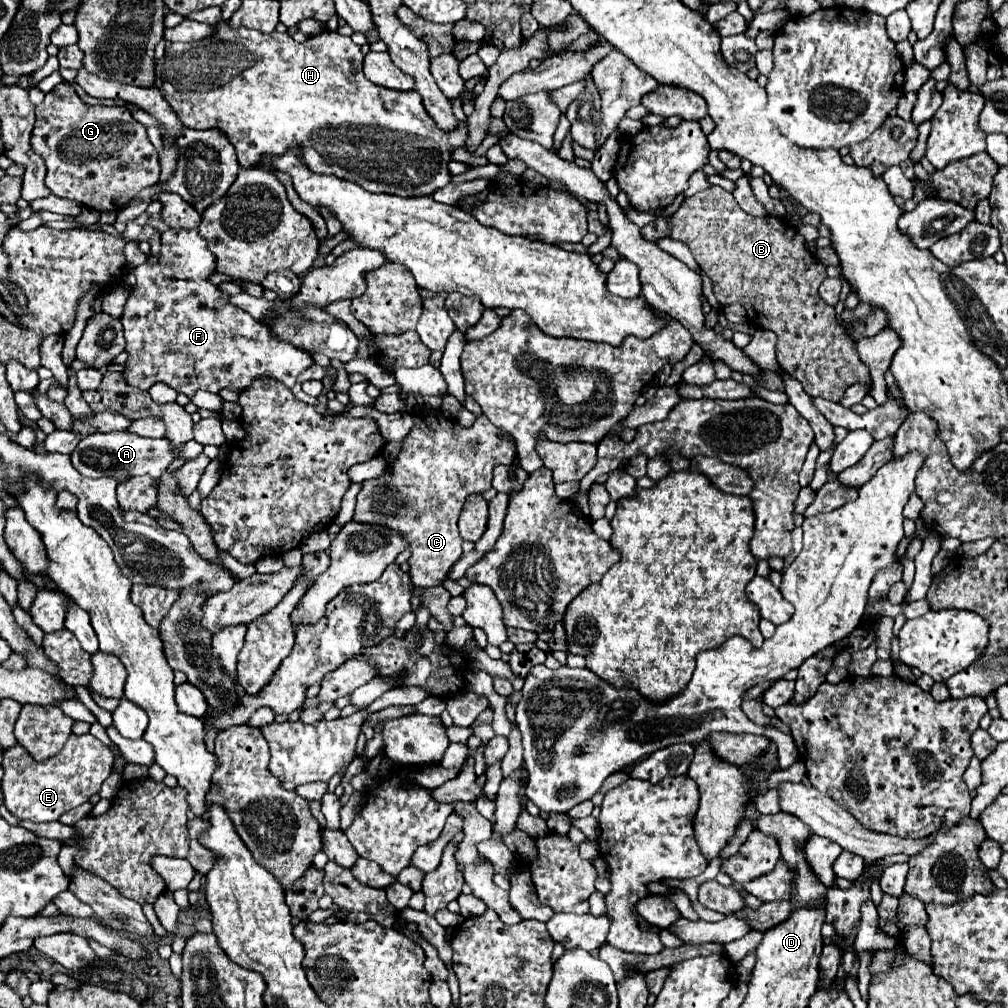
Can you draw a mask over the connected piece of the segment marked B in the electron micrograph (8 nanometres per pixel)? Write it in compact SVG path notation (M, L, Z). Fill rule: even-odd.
M710 186L694 196L686 196L678 212L668 218L668 226L670 238L684 242L702 272L712 280L714 296L718 298L718 302L724 306L732 302L742 304L748 312L748 320L752 326L776 334L778 364L804 386L808 396L820 396L832 402L840 402L842 394L850 384L860 382L866 384L868 390L872 388L870 372L866 364L862 364L862 360L858 358L854 340L836 320L834 308L828 306L818 294L818 286L826 278L826 268L814 254L808 252L806 240L794 226L786 224L782 218L756 218L746 214L734 200L732 192L726 192L720 186Z

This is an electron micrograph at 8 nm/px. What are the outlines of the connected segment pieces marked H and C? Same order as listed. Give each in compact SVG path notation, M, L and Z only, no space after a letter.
M218 22L216 24L216 34L210 40L200 40L200 42L190 42L190 44L174 42L174 44L168 46L164 58L160 62L156 62L156 86L160 88L162 96L166 96L166 102L174 108L174 112L186 124L186 128L194 128L194 130L220 128L228 136L232 146L236 148L238 162L244 168L256 164L264 156L266 158L278 156L282 152L286 152L286 148L290 148L294 144L300 144L302 146L302 156L304 156L306 164L310 164L310 168L314 168L314 172L332 172L334 176L342 176L344 180L352 180L352 182L360 184L362 188L366 188L370 192L386 192L386 194L396 194L396 196L426 196L426 194L436 192L438 188L442 188L450 182L448 162L452 160L452 152L456 148L466 148L466 144L468 144L468 122L458 120L456 128L452 128L448 132L440 130L438 124L428 116L428 112L422 104L422 96L416 90L400 92L400 90L390 90L390 88L376 86L370 80L366 80L362 71L364 57L360 46L356 46L350 38L338 36L336 32L330 32L330 30L324 30L316 36L310 36L306 42L296 44L288 34L274 32L274 34L268 36L268 34L258 32L258 30L246 30L246 28L232 30L226 22Z
M420 410L414 414L416 424L410 434L402 440L402 448L398 456L388 464L386 472L376 480L364 480L362 490L356 498L354 520L366 524L380 524L384 522L388 528L396 530L406 542L412 552L408 558L410 564L410 578L414 586L430 588L438 586L446 580L452 566L462 556L462 536L458 532L458 516L462 510L464 500L470 494L482 494L492 488L492 472L496 466L510 466L516 456L514 442L500 436L500 430L486 420L486 416L478 416L470 428L460 426L456 420L446 418L442 410Z

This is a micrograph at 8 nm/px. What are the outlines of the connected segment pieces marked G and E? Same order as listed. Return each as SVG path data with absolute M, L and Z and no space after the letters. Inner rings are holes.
M68 82L58 84L46 94L44 102L36 106L36 124L30 144L46 162L46 186L50 192L76 200L86 208L118 212L144 188L158 184L158 152L146 128L136 122L126 108L116 114L114 106L90 106L82 102Z
M72 734L62 754L52 756L52 760L44 760L42 764L34 762L32 756L18 744L4 752L4 806L18 818L30 822L50 822L58 820L70 808L76 808L92 794L96 794L102 782L112 774L112 752L92 734L76 736Z

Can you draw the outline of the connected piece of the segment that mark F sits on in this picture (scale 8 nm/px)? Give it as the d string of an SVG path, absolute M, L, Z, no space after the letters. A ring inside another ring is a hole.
M166 230L166 232L162 234L162 250L160 250L158 262L152 264L152 262L148 260L146 264L134 268L134 274L136 274L136 288L130 292L130 298L128 298L126 308L124 308L124 314L122 314L122 318L120 318L120 322L122 322L122 326L124 326L124 334L126 334L126 352L130 354L128 360L126 360L126 370L124 370L128 384L138 386L138 388L142 388L142 390L148 390L154 382L166 382L166 384L172 386L176 392L184 392L188 398L190 398L196 390L208 390L208 392L218 394L218 390L228 388L228 390L234 390L234 392L242 392L242 390L248 388L248 384L250 384L254 378L258 378L258 376L274 376L276 380L280 380L280 382L284 382L288 388L292 388L292 386L296 384L296 376L298 376L302 370L306 370L308 366L314 364L312 356L306 354L306 352L302 352L302 350L298 350L298 348L294 348L294 346L288 344L288 342L276 340L274 334L272 334L264 324L260 324L258 320L254 320L254 318L252 318L248 312L244 312L242 308L230 304L228 296L222 294L214 284L208 282L208 276L210 276L212 272L214 272L214 256L208 252L206 240L202 240L202 236L198 236L196 230L190 230L190 232L170 232L170 230Z

